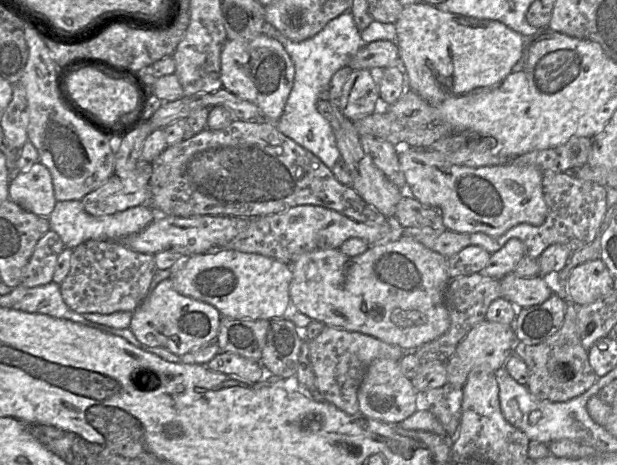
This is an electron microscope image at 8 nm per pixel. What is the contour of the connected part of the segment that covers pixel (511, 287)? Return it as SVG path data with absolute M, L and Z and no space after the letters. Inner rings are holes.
M510 273L499 282L503 298L517 309L539 305L553 294L542 276L519 277Z

